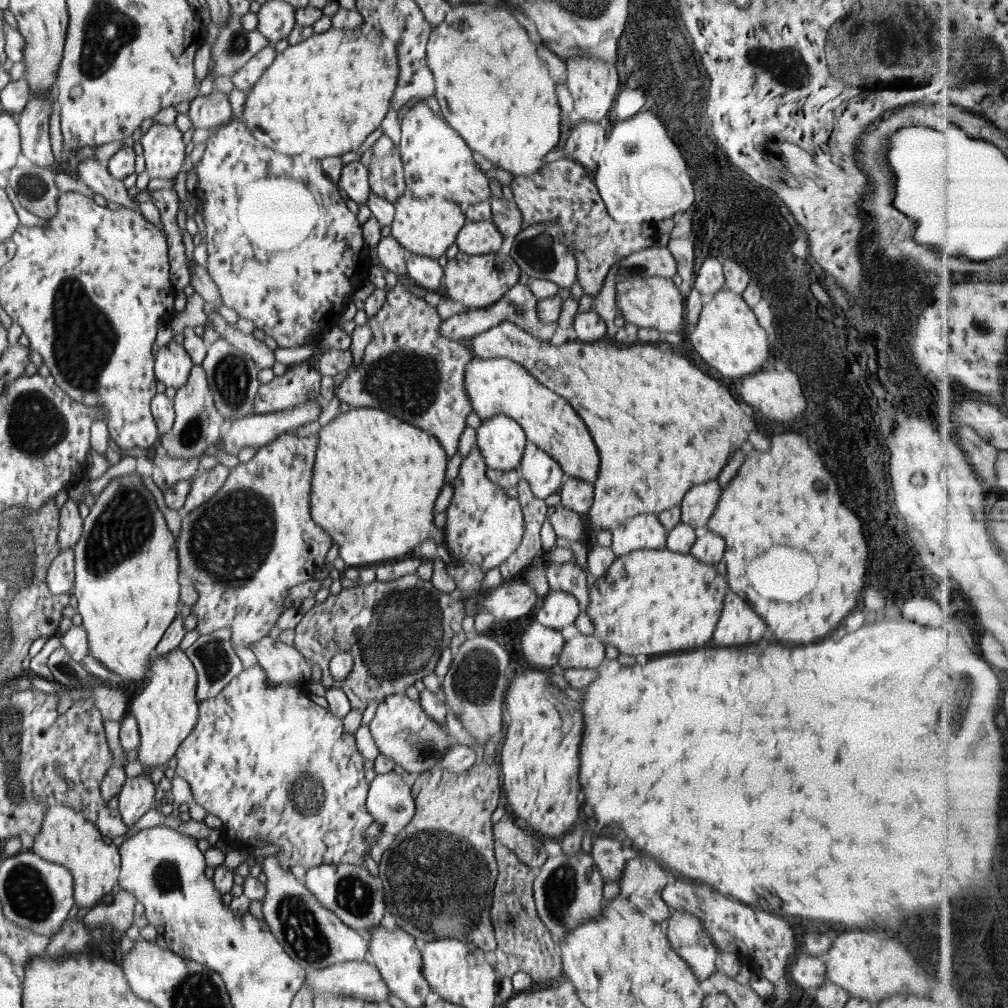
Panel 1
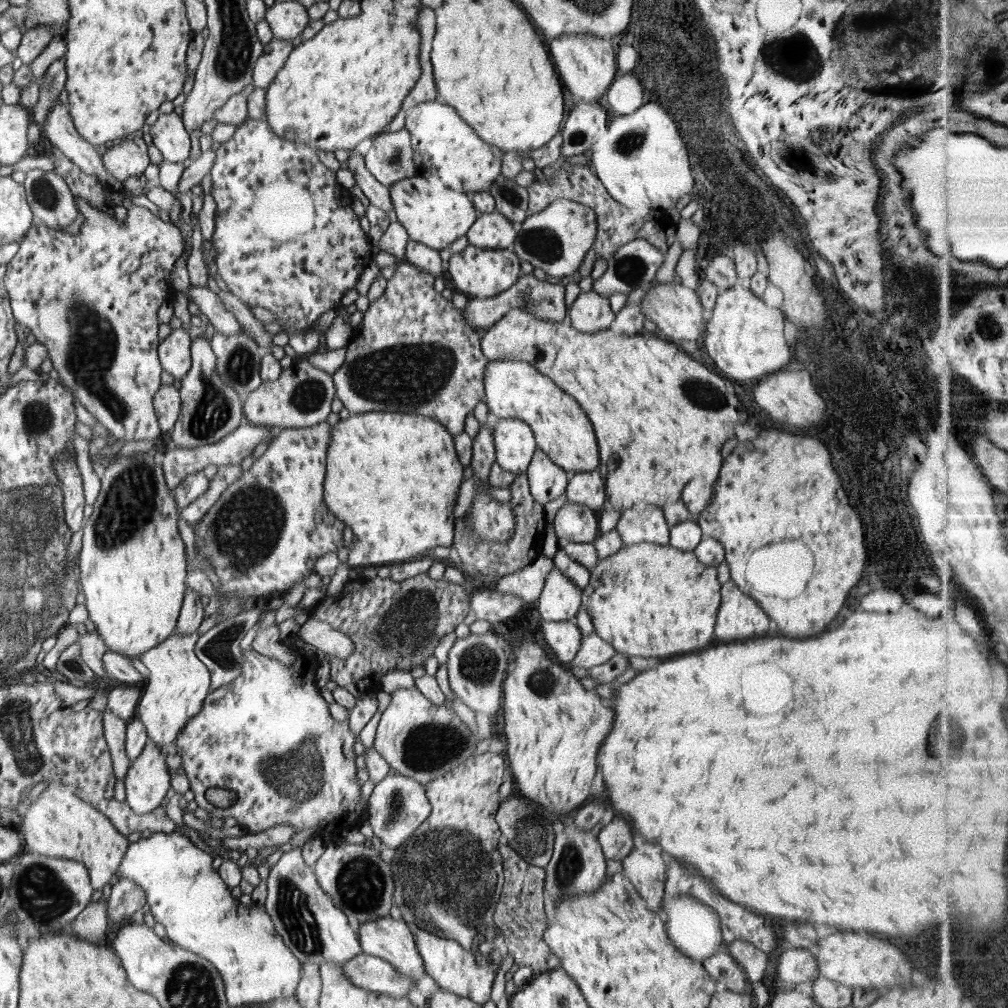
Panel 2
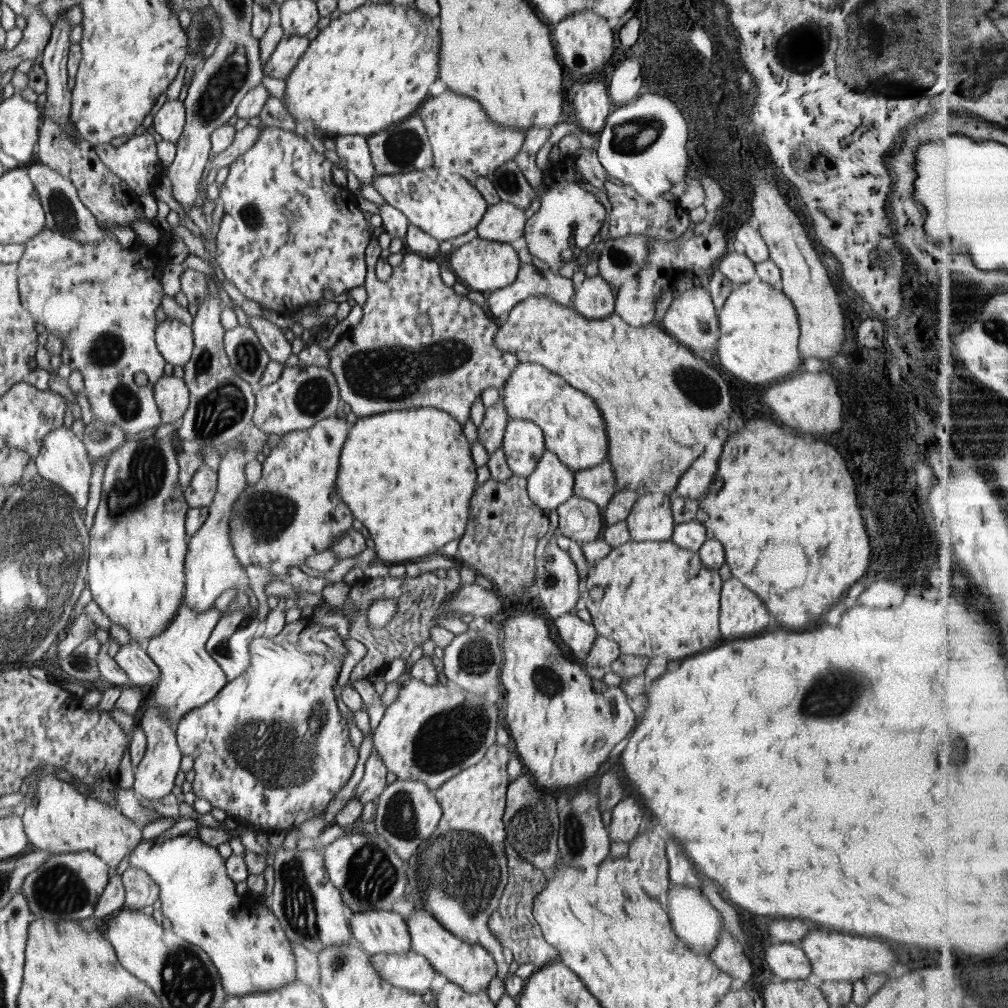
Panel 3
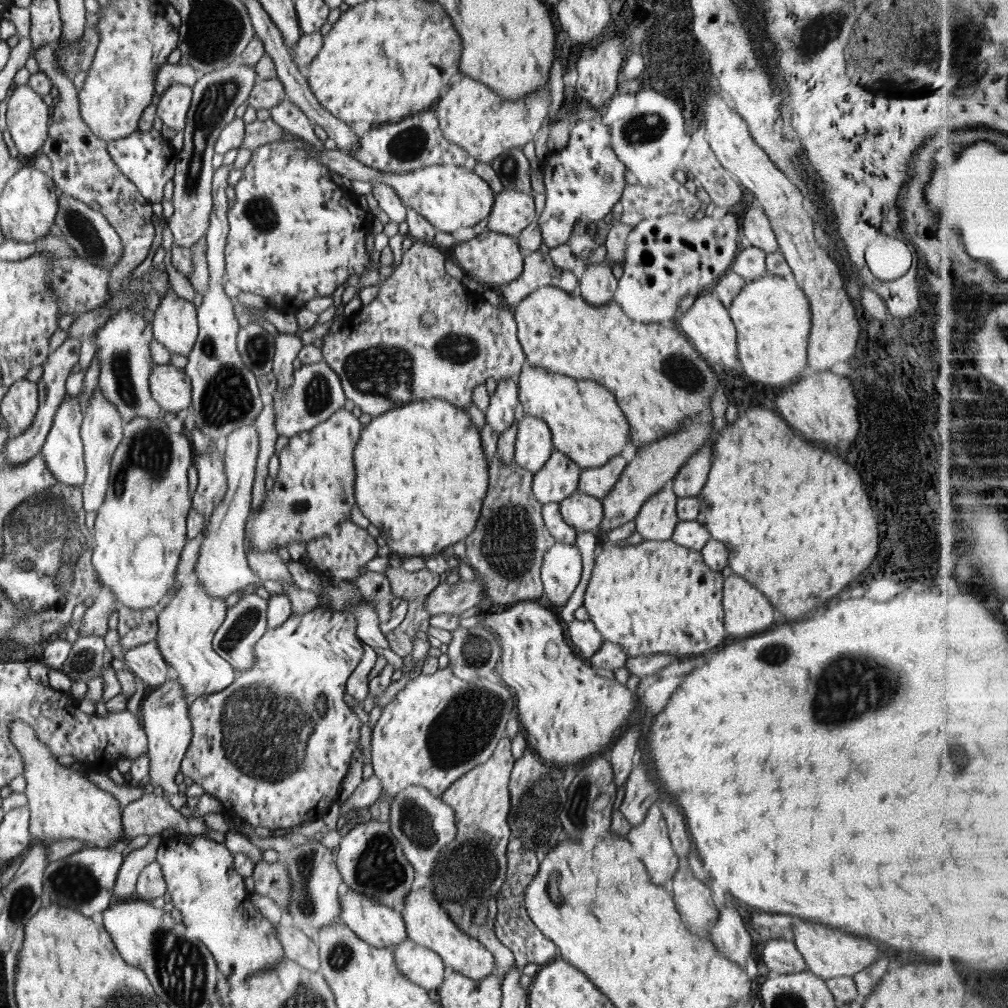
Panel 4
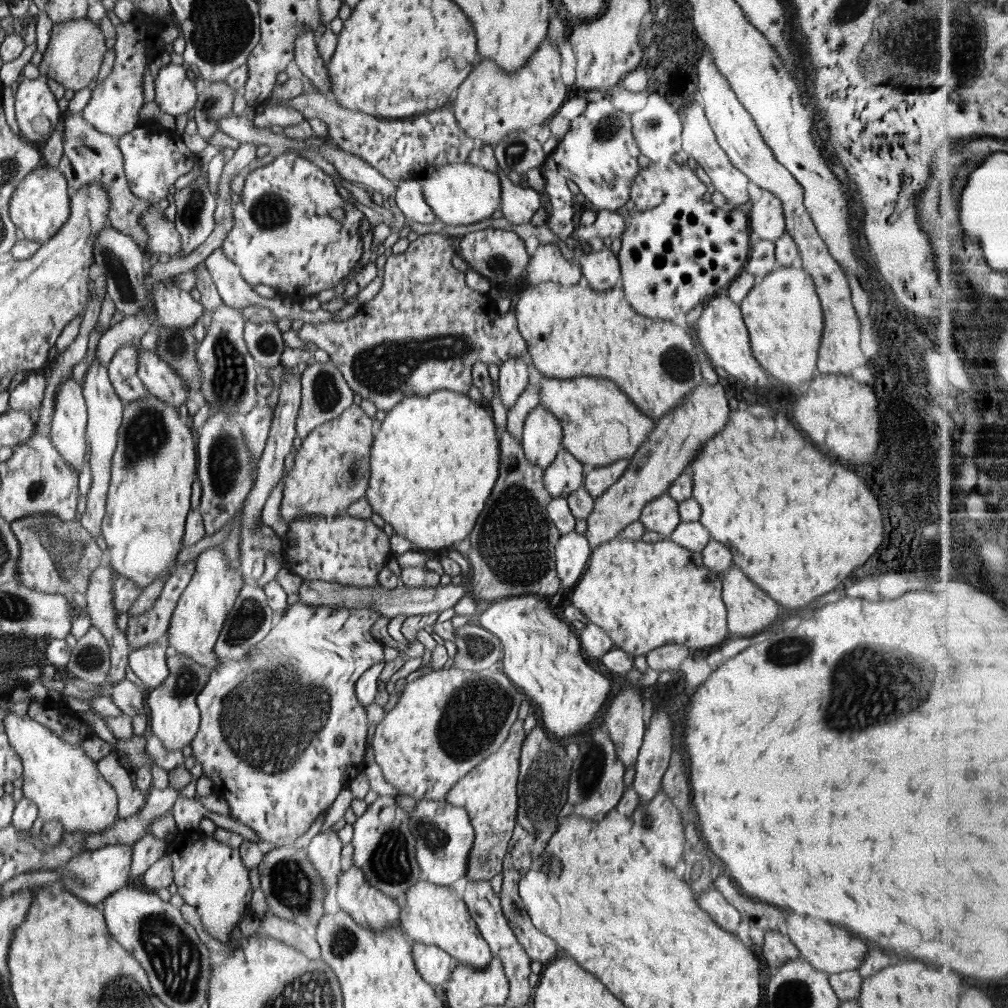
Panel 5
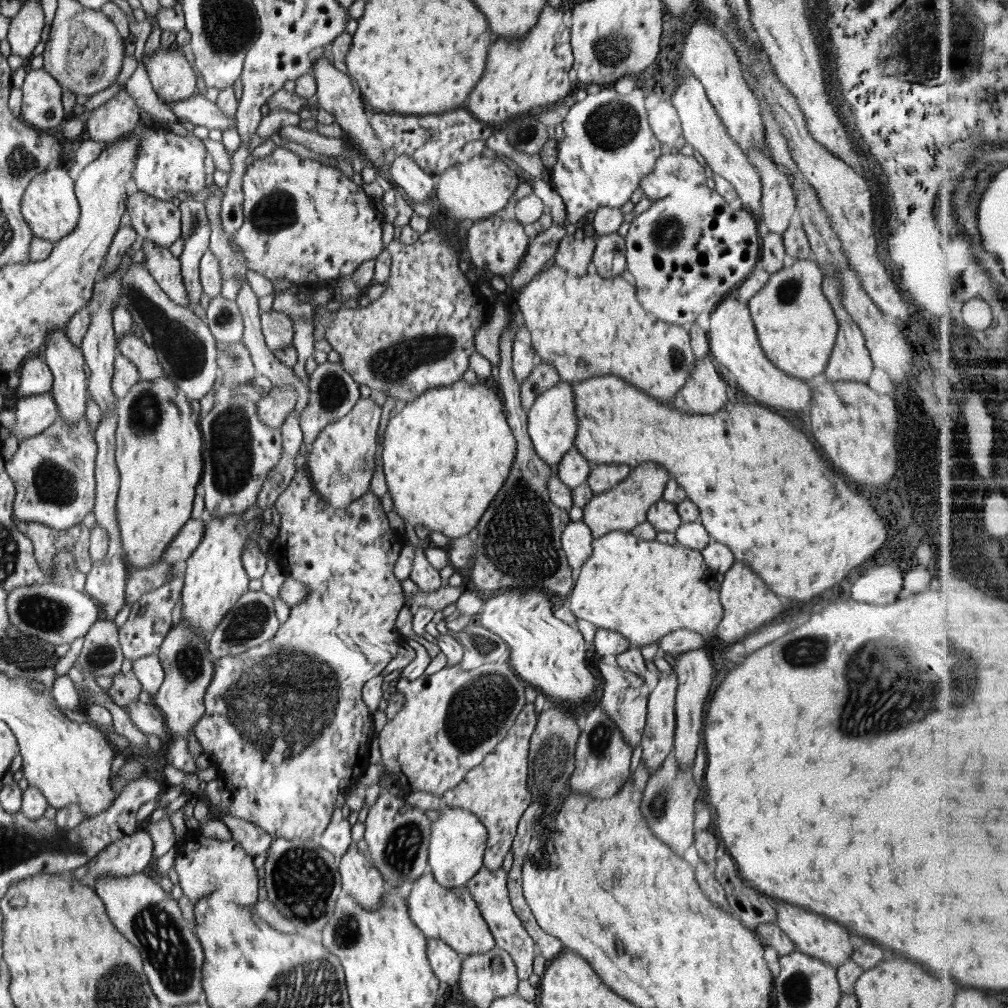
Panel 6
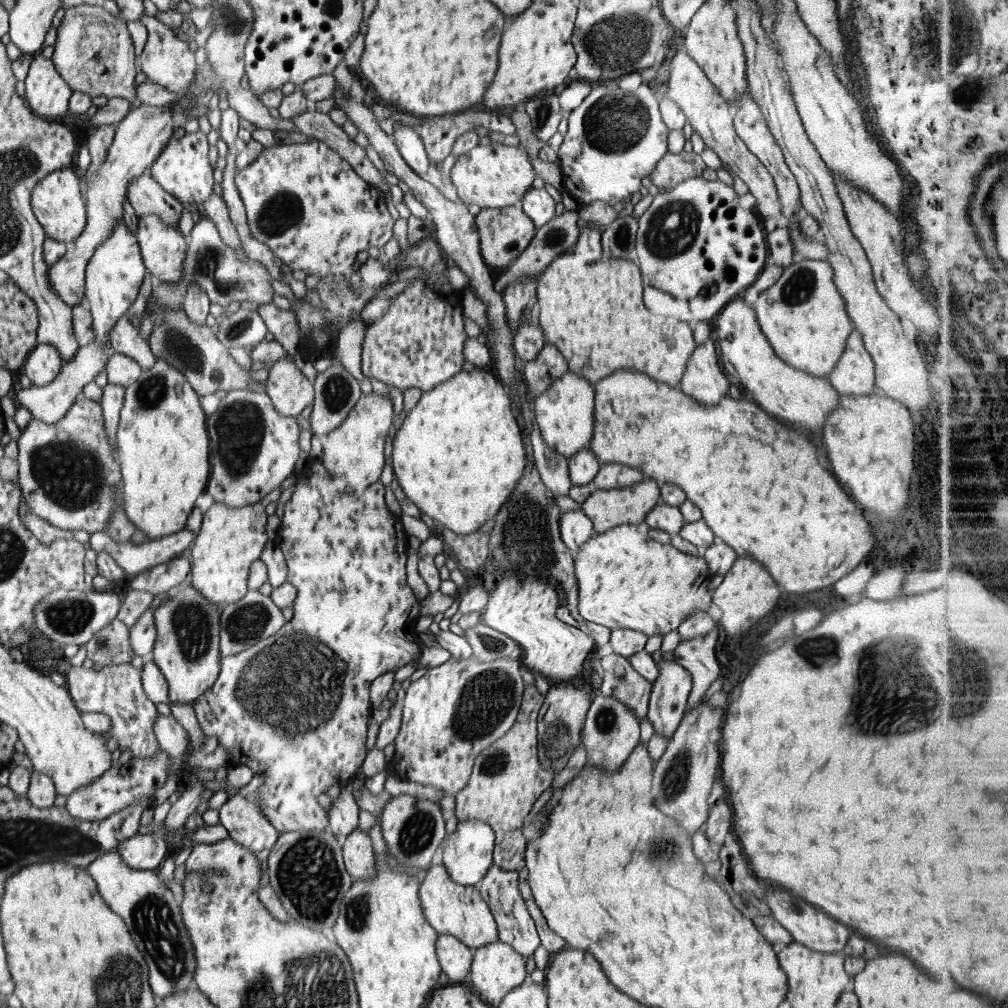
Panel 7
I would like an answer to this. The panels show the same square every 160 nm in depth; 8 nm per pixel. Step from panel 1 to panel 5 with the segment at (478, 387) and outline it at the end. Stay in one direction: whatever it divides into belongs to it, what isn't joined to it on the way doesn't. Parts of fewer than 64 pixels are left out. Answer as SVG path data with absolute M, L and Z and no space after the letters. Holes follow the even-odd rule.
M582 376L568 379L537 378L539 384L539 405L545 406L554 414L563 428L563 448L573 454L586 469L601 467L616 462L618 459L631 459L636 451L655 428L657 421L646 416L626 396L619 386L610 379Z

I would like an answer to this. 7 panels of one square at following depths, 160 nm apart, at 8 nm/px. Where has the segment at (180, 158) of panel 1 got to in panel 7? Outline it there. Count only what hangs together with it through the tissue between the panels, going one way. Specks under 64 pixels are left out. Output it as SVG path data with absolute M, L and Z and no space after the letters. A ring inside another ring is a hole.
M144 14L140 22L148 32L146 45L138 58L147 80L162 86L168 92L181 93L184 89L190 88L196 80L196 61L194 52L190 52L187 39L174 34L176 29L166 26L158 18Z

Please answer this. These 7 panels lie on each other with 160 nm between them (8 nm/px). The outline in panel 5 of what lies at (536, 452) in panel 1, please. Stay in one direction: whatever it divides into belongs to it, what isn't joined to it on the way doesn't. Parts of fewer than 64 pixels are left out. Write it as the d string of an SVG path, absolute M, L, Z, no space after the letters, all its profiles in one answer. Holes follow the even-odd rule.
M566 449L559 450L554 462L545 468L542 486L553 499L566 499L574 490L583 486L587 469Z

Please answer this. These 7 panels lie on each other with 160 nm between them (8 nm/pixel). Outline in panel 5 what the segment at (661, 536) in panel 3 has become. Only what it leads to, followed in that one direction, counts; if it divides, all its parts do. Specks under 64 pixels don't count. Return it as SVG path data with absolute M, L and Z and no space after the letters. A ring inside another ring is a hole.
M665 493L645 506L639 522L646 531L658 532L668 538L681 524L679 504Z

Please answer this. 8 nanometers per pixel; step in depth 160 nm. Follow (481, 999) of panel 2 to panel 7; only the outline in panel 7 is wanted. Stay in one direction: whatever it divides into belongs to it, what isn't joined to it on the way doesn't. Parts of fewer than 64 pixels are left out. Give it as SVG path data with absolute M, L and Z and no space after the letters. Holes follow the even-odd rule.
M442 863L430 866L424 881L421 882L419 897L427 921L439 935L459 938L460 942L473 950L499 940L497 922L478 886L454 882Z

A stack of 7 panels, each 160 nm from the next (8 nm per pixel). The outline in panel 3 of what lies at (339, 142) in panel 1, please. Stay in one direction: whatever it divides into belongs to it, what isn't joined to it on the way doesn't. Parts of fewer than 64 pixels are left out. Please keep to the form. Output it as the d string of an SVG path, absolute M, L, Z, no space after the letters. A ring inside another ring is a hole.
M367 2L354 11L342 13L338 20L331 20L330 25L310 42L310 47L286 78L286 99L283 101L299 126L306 120L312 120L320 136L370 137L412 116L429 98L428 89L438 78L439 56L437 22L420 11L414 12L412 20L400 6Z

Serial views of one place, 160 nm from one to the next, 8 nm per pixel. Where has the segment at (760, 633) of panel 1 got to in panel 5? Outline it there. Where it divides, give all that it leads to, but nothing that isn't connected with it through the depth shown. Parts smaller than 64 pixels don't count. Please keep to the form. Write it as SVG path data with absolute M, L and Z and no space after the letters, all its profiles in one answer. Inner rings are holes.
M732 566L727 576L722 580L722 598L727 606L727 628L731 636L748 636L760 630L773 629L772 622L778 618L778 604L762 592L755 582L752 582L740 567Z

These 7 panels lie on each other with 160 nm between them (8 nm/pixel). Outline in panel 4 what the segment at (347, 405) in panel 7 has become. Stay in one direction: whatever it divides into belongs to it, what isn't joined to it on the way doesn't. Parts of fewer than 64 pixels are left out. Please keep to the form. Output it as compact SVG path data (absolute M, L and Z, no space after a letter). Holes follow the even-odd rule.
M325 360L311 365L302 365L294 371L293 383L286 392L279 388L273 393L275 429L277 434L292 437L300 432L312 430L317 424L328 420L334 412L346 404L340 377L332 370Z

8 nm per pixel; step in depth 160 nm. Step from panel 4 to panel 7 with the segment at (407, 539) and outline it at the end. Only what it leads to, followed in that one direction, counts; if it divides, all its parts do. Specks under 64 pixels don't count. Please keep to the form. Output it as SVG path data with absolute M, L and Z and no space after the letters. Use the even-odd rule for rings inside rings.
M480 367L470 372L462 370L422 393L416 406L407 412L393 443L393 470L406 498L416 504L420 512L456 534L478 531L482 524L498 515L514 494L514 487L522 478L527 463L522 426L514 409L509 389Z

